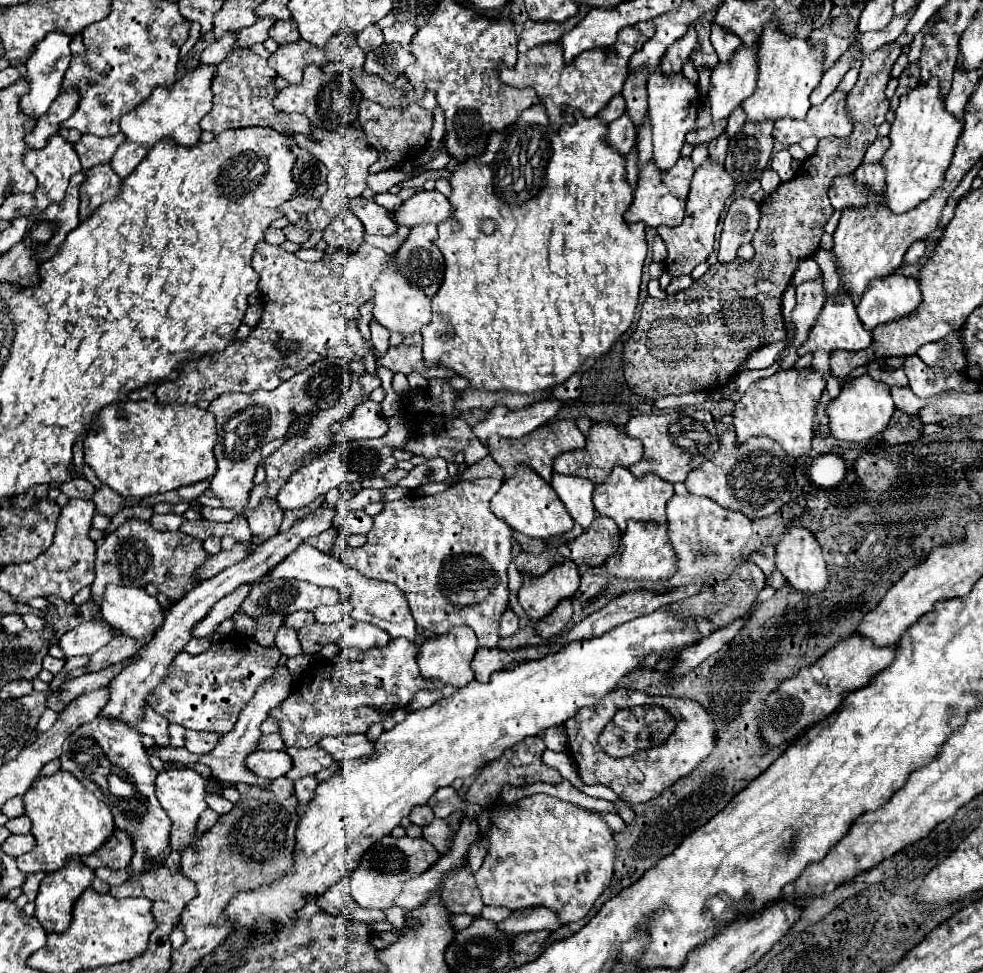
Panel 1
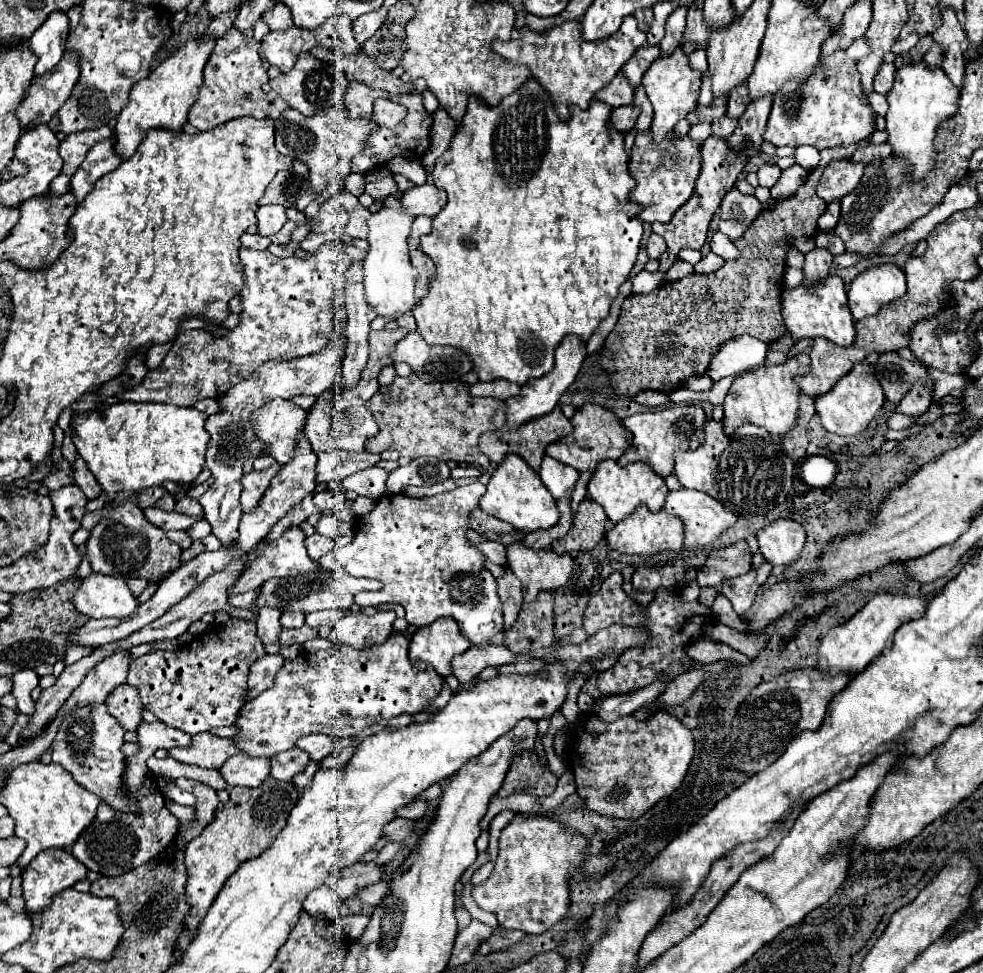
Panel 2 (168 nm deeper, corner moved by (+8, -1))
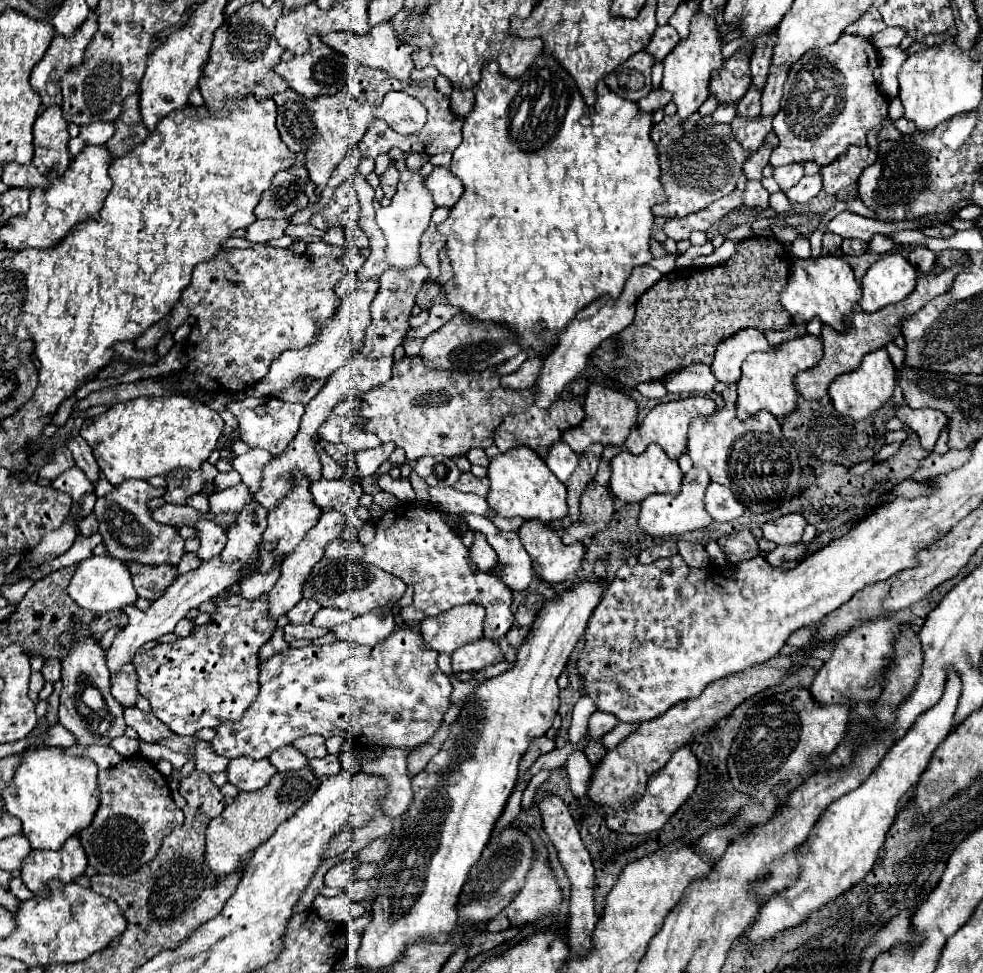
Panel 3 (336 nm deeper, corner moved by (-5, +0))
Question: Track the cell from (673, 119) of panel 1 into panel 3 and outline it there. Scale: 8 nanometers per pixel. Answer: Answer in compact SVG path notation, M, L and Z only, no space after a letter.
M699 9L691 19L689 37L681 39L677 43L675 51L671 51L667 55L667 59L663 59L665 73L663 73L661 89L669 91L673 95L673 103L677 105L677 115L681 119L687 119L691 113L695 113L701 107L701 103L709 97L711 73L717 67L721 67L721 63L723 63L721 39L723 39L723 35L719 33L719 25L717 25L715 17L703 15L703 11Z

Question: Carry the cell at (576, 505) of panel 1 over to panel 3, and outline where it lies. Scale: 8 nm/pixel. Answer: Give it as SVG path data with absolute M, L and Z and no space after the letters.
M559 441L547 453L547 461L545 463L555 473L555 477L559 481L567 481L569 475L575 471L575 467L579 463L579 457L575 455L575 451L571 451L571 447L567 447L567 443Z

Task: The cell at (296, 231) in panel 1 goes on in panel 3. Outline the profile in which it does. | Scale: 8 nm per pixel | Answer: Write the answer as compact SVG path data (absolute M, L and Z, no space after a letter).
M307 223L307 225L287 225L285 235L303 239L303 237L309 237L309 235L321 235L321 231L319 231L319 229L315 229L311 223Z

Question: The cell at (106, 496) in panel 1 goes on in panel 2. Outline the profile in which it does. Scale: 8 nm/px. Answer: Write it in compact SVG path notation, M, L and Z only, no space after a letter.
M78 458L74 462L74 484L78 484L78 488L82 488L82 492L86 494L88 500L94 500L94 498L98 498L102 494L100 484L92 476L92 472L86 468L82 458Z

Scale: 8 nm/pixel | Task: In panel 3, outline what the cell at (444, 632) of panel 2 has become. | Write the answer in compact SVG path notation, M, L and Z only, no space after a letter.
M477 603L451 607L443 615L423 619L421 635L427 647L451 655L457 647L483 637L485 611Z

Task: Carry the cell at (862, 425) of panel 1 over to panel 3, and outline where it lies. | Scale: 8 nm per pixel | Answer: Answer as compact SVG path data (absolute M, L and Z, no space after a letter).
M885 347L877 349L873 355L865 355L861 365L845 375L839 375L831 385L829 385L829 395L835 405L835 409L841 415L847 415L855 421L867 419L871 413L875 413L885 401L891 399L895 387L895 367L885 351Z

